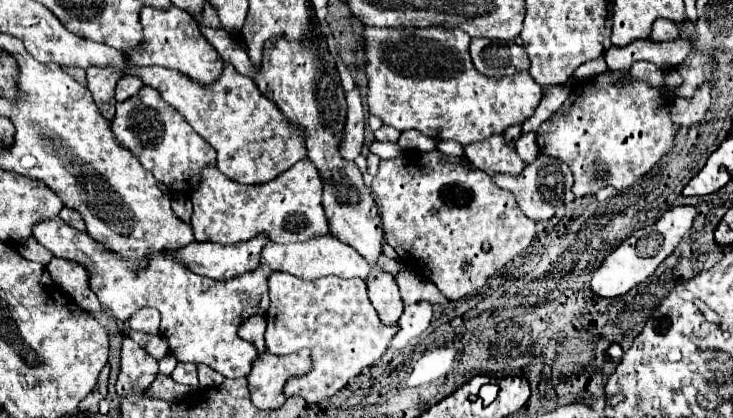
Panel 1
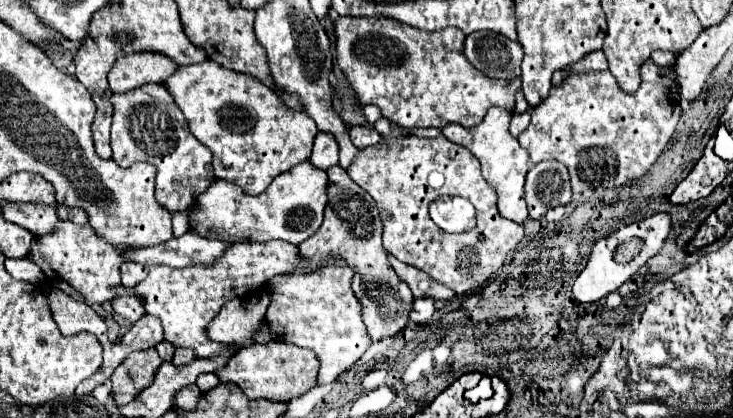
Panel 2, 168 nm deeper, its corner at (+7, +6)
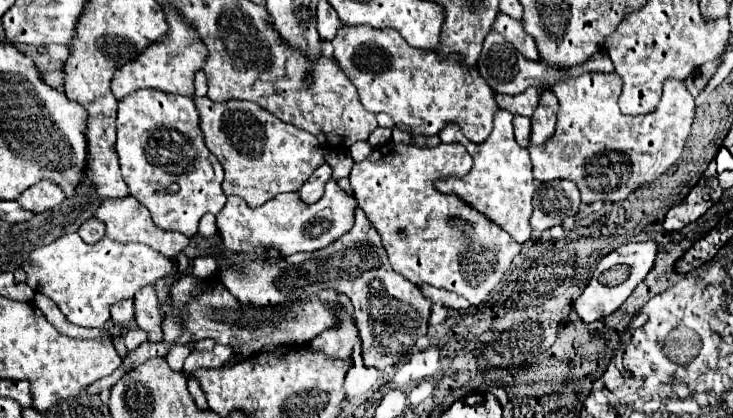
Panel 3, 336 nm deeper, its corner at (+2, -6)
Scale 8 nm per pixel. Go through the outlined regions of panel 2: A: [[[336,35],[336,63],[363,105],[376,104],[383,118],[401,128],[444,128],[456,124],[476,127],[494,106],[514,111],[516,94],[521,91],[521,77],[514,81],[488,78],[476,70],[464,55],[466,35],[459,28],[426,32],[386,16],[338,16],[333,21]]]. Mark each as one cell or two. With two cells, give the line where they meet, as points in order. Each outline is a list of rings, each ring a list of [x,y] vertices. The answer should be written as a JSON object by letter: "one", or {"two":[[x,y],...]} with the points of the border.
{"A":"one"}

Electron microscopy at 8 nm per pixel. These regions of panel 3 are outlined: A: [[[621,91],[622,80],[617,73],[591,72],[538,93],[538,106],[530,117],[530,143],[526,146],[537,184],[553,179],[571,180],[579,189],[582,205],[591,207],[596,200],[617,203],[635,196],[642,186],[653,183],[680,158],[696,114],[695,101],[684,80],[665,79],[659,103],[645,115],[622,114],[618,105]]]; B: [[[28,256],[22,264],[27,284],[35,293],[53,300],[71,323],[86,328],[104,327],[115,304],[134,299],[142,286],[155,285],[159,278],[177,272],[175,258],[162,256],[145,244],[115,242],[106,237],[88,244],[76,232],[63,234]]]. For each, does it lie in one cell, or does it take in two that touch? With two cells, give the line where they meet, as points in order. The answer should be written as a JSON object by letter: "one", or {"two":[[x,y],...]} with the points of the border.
{"A":{"two":[[552,89],[558,103],[552,134],[542,143],[529,143]]},"B":"one"}

